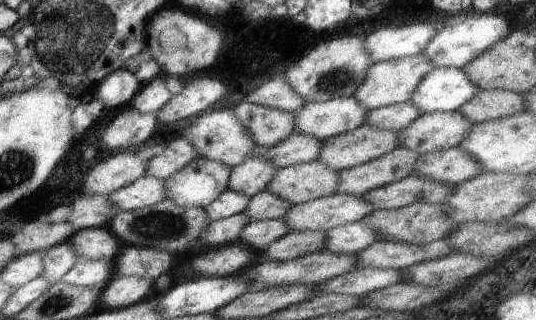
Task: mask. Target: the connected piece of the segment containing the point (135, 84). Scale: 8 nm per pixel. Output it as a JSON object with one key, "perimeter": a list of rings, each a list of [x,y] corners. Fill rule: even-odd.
{"perimeter":[[[118,69],[96,85],[92,97],[102,99],[107,110],[117,109],[129,104],[142,86],[143,83],[137,79],[135,72]]]}

